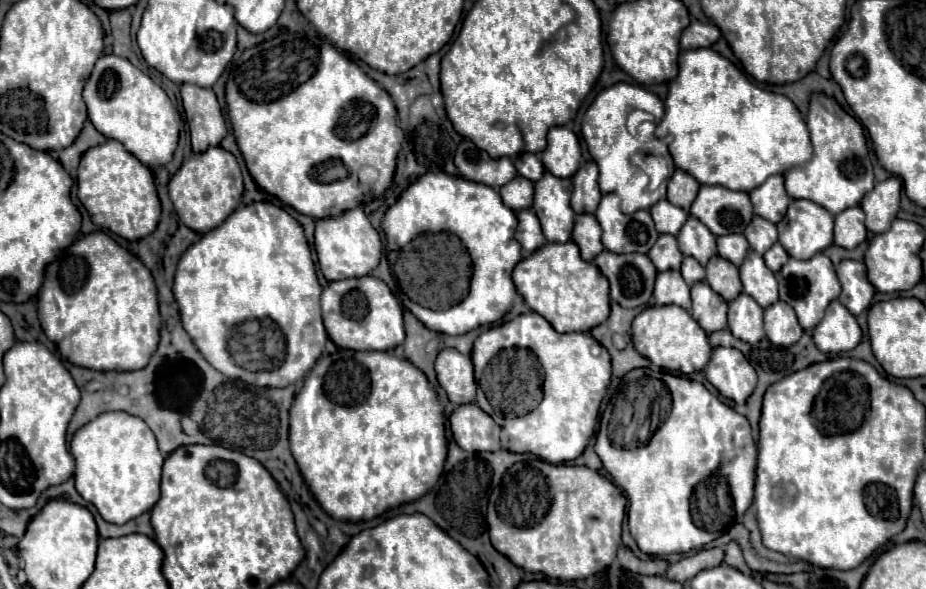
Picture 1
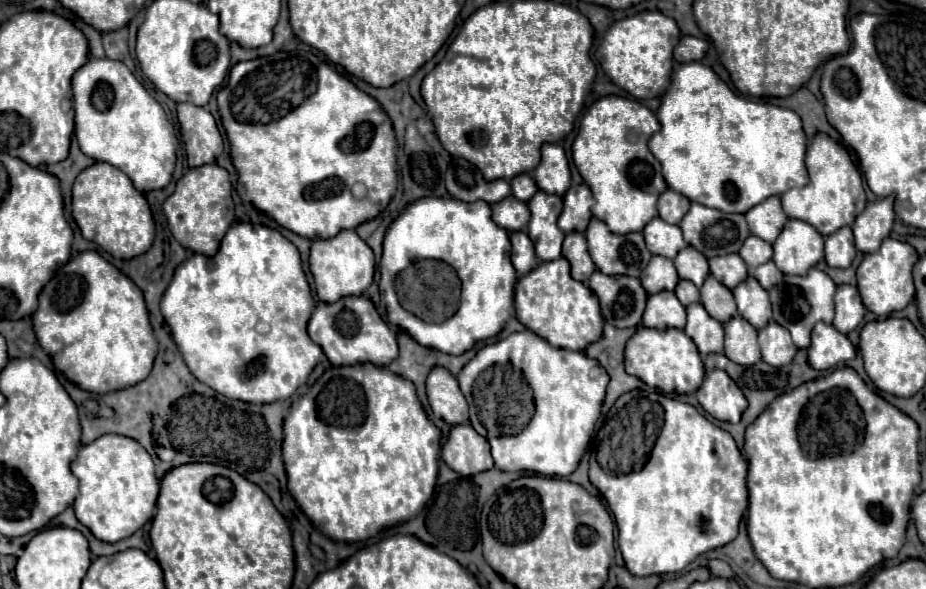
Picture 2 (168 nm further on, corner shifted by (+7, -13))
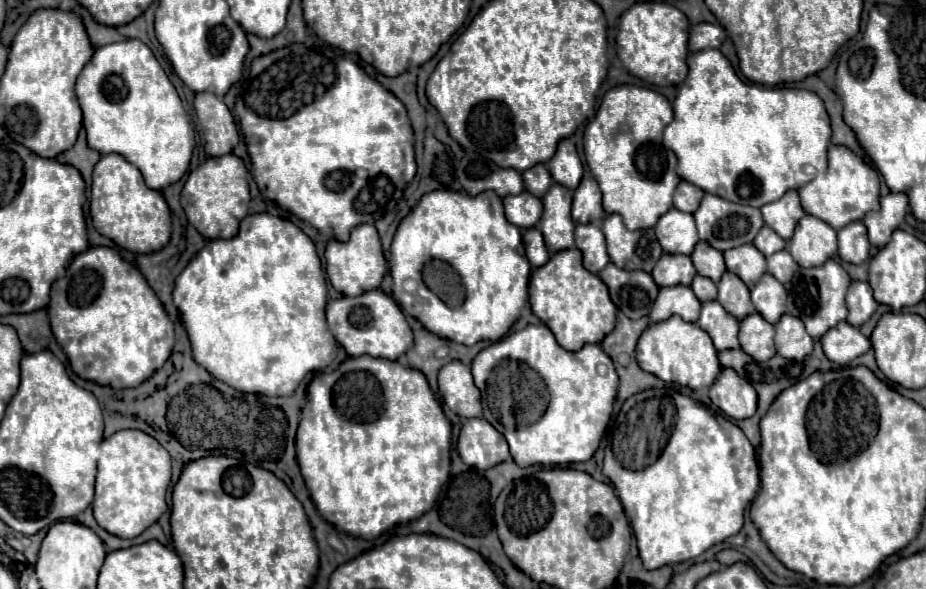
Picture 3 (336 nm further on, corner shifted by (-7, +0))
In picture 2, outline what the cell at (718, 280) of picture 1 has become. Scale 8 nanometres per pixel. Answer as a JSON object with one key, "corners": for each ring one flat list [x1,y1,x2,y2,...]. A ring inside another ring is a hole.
{"corners":[[712,275,706,277,706,283,700,289,700,303,720,323,726,323,736,315,736,303,732,291]]}

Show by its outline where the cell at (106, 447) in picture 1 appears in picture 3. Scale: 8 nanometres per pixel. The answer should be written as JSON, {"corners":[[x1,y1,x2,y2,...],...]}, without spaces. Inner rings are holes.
{"corners":[[120,430,100,444,100,460,98,460,98,476,96,476,96,498,92,502,96,522,110,534,118,538,136,538,148,526,158,522,158,518,166,512,166,490,172,476,171,457,152,436,140,430]]}

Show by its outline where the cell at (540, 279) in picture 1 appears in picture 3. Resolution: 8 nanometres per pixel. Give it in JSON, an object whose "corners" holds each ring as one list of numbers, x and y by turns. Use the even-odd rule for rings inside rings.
{"corners":[[578,248,554,254,544,266,530,276,530,306,532,312,552,330,564,350,580,350,584,344,600,344,614,330,617,308,608,296,604,282,584,270]]}

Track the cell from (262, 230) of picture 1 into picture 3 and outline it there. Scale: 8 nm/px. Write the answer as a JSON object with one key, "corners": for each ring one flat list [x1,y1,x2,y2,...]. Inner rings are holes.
{"corners":[[250,214,240,222,240,232,230,240,212,240,202,252,198,252,192,262,184,268,184,272,176,278,174,286,174,304,178,306,182,314,182,324,188,332,188,340,192,346,194,360,204,366,216,380,232,386,234,390,246,392,246,394,268,394,268,396,292,396,298,388,298,384,304,380,306,374,324,370,336,356,336,340,326,324,326,280,322,272,320,258,316,254,314,242,290,220,282,220,272,214]]}

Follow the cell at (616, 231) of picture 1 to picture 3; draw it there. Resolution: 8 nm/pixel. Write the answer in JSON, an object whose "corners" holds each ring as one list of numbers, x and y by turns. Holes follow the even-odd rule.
{"corners":[[610,214,602,224,610,260,624,270,650,272,662,256,662,248,652,228,630,232,618,214]]}

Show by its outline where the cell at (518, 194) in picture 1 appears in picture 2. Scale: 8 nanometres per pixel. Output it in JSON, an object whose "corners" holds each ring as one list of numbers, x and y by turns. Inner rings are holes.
{"corners":[[508,195,492,205,492,219,506,231,522,231,530,221,530,209,520,199,514,199,514,195]]}

